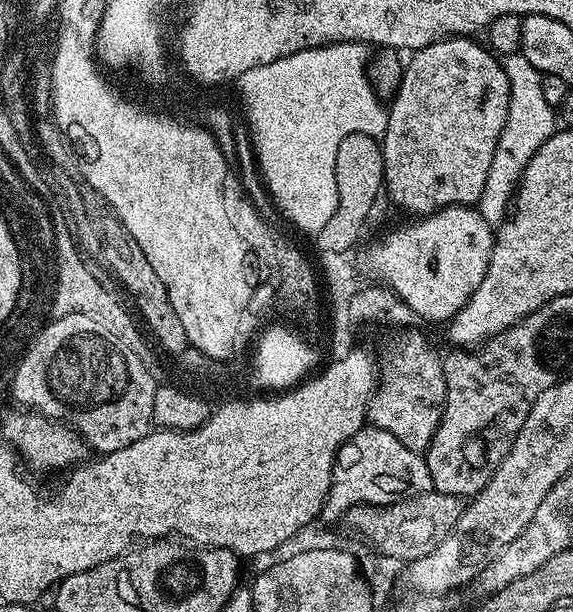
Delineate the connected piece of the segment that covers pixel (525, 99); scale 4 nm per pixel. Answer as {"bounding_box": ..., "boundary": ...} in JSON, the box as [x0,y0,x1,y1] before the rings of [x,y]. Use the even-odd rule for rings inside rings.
{"bounding_box":[476,54,556,226],"boundary":[[[520,54],[505,57],[504,67],[510,87],[508,118],[504,122],[500,142],[496,142],[496,154],[492,154],[492,166],[488,170],[488,182],[484,182],[484,194],[480,194],[476,205],[480,215],[491,226],[497,226],[507,219],[523,170],[533,158],[535,150],[544,146],[544,142],[548,142],[548,138],[556,131],[556,110],[548,106],[544,98],[542,73],[536,70],[536,66],[532,66],[532,62],[528,62],[528,58]]]}

